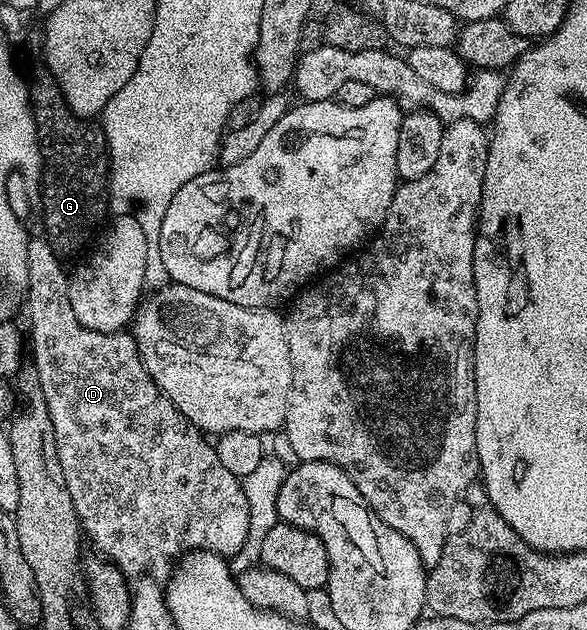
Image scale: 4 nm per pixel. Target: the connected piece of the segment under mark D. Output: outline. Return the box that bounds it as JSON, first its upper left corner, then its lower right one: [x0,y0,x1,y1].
[26,237,250,579]

